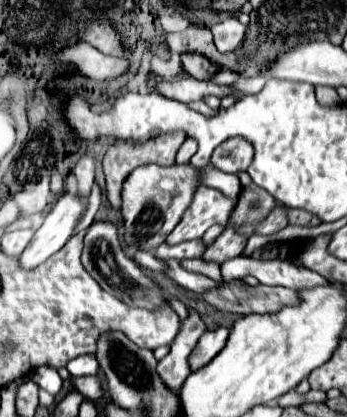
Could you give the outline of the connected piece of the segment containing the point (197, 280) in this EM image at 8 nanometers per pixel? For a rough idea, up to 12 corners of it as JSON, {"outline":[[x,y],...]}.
{"outline":[[167,260],[169,278],[191,292],[215,290],[223,282],[187,272],[179,260]]}

